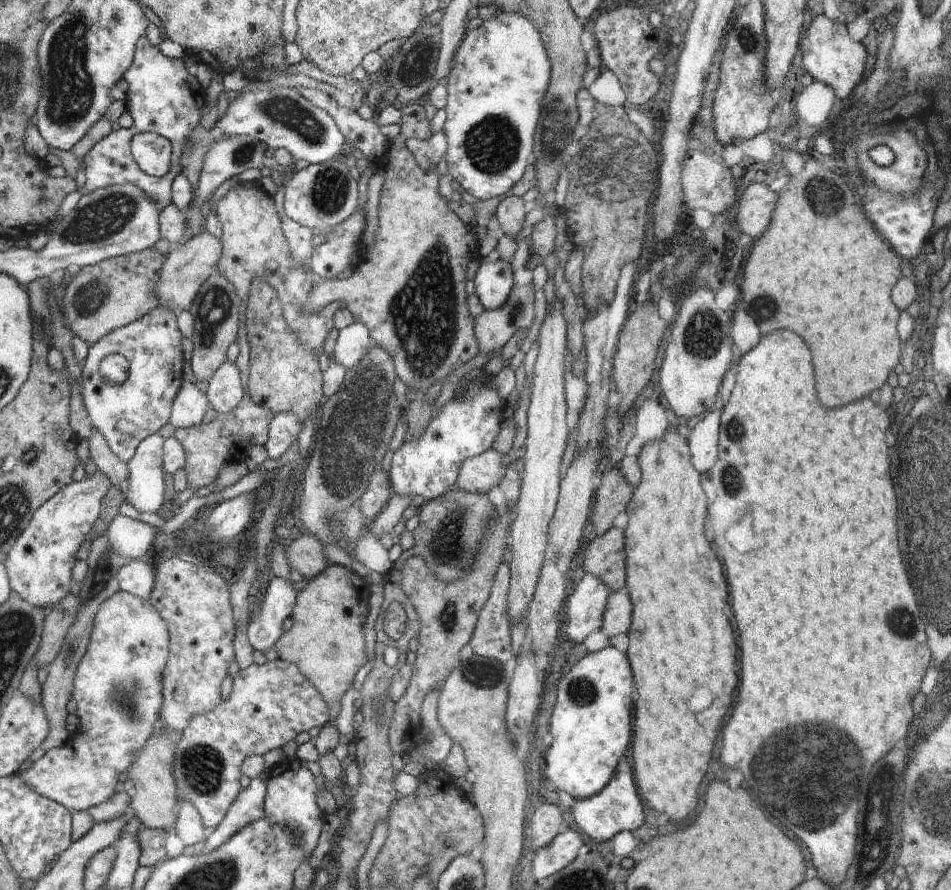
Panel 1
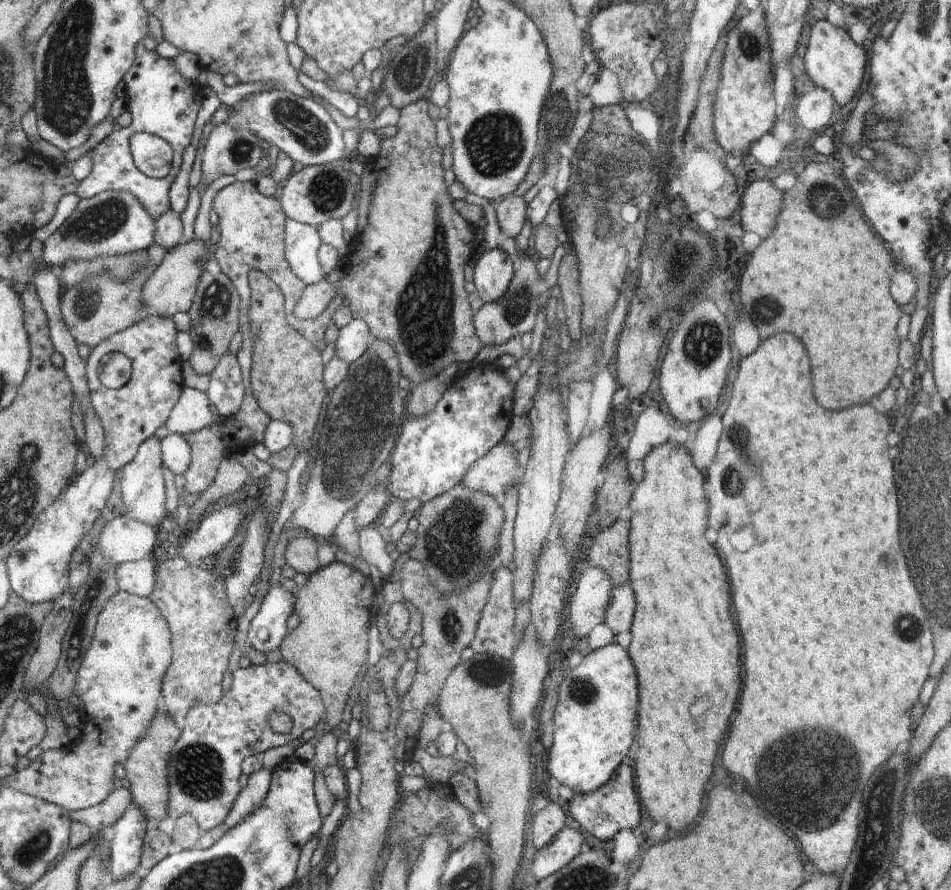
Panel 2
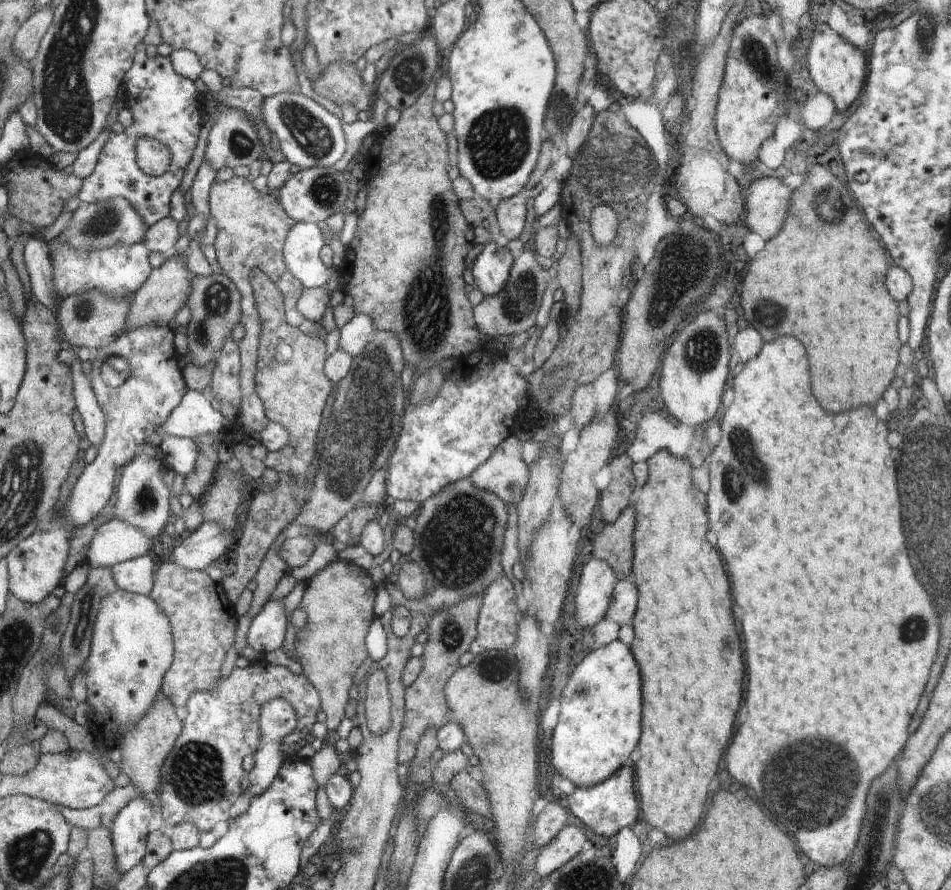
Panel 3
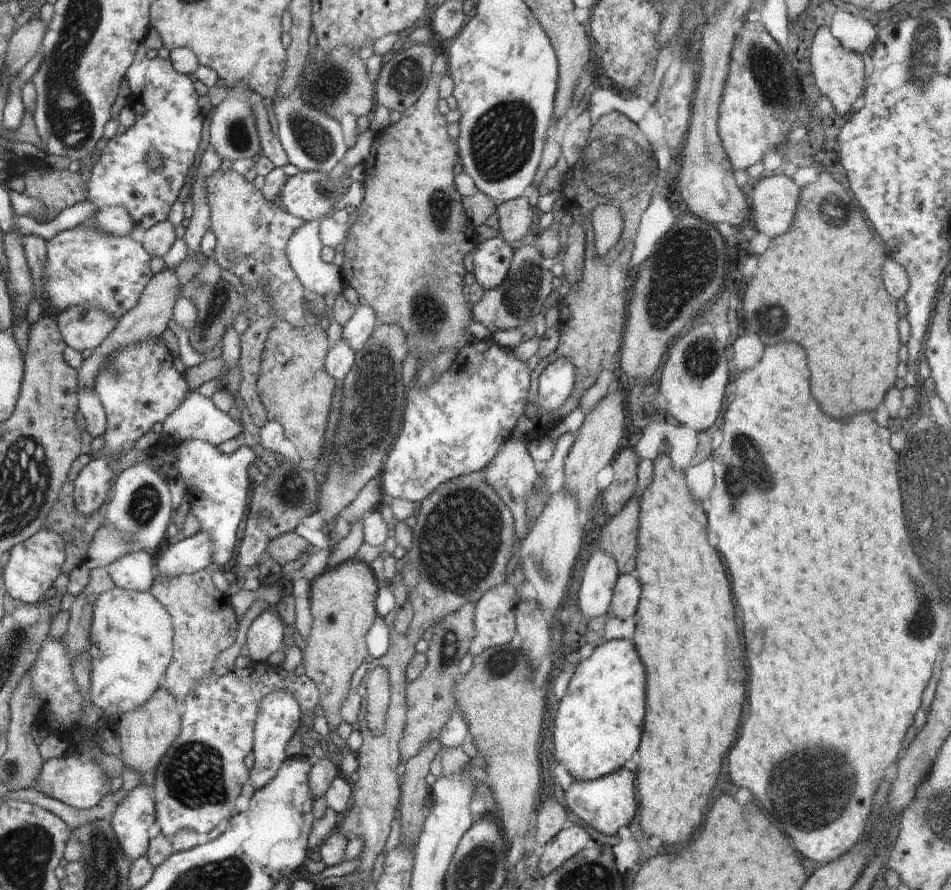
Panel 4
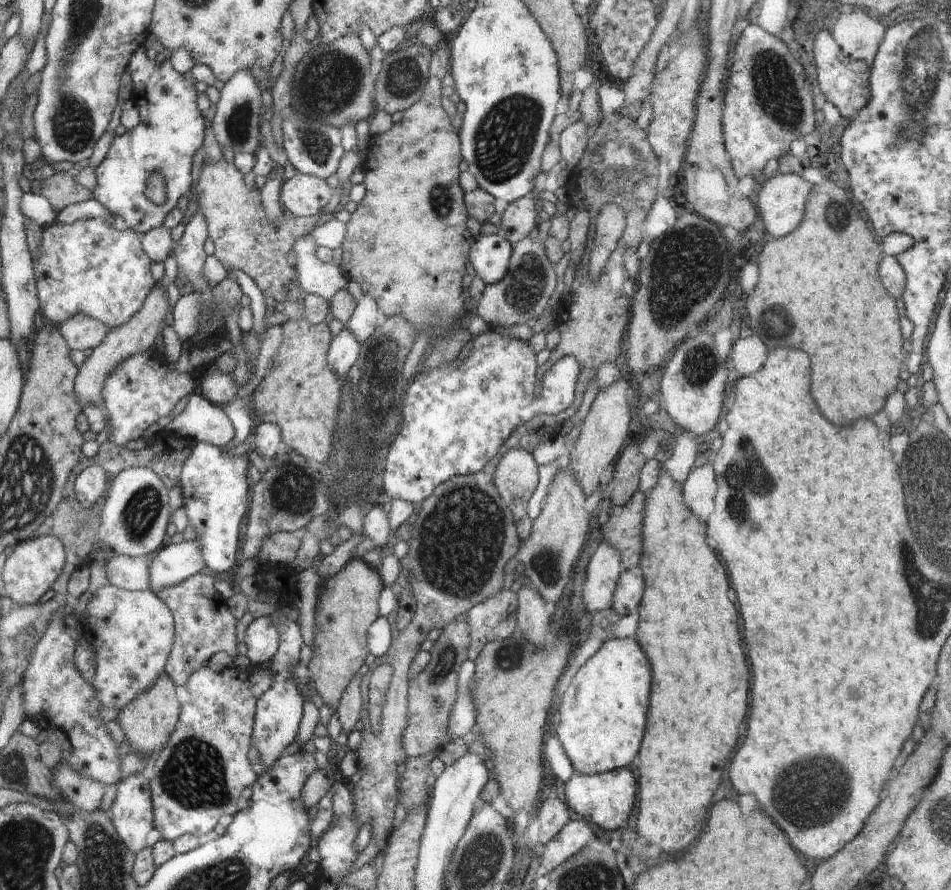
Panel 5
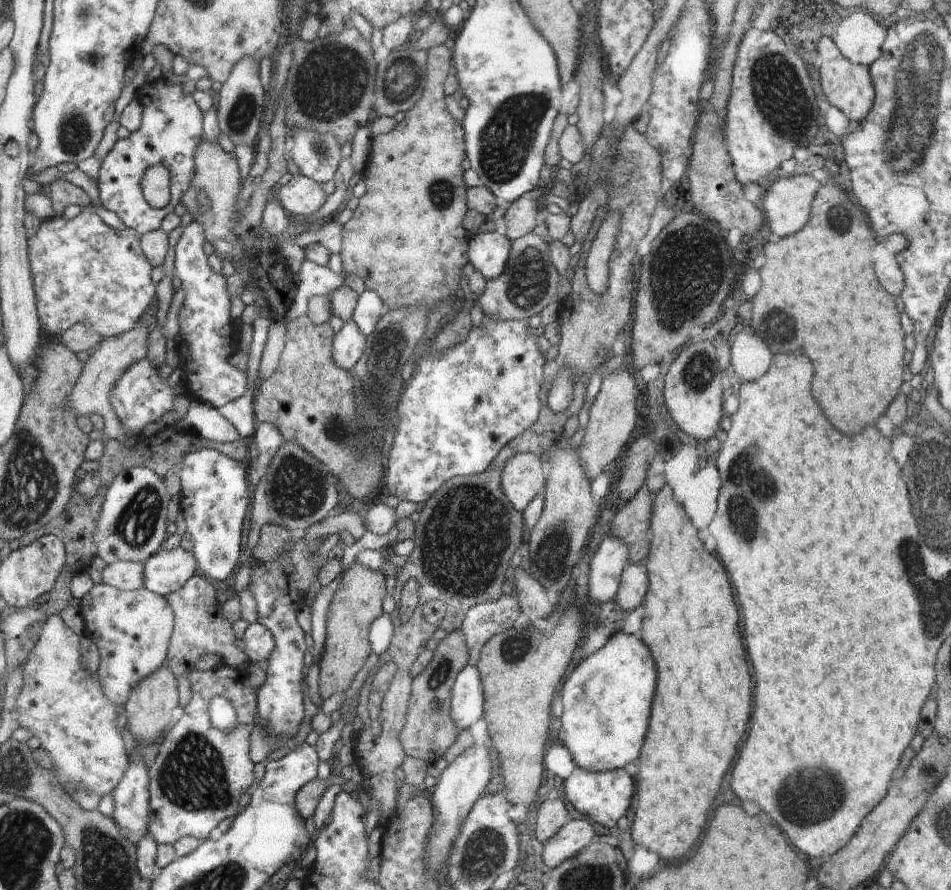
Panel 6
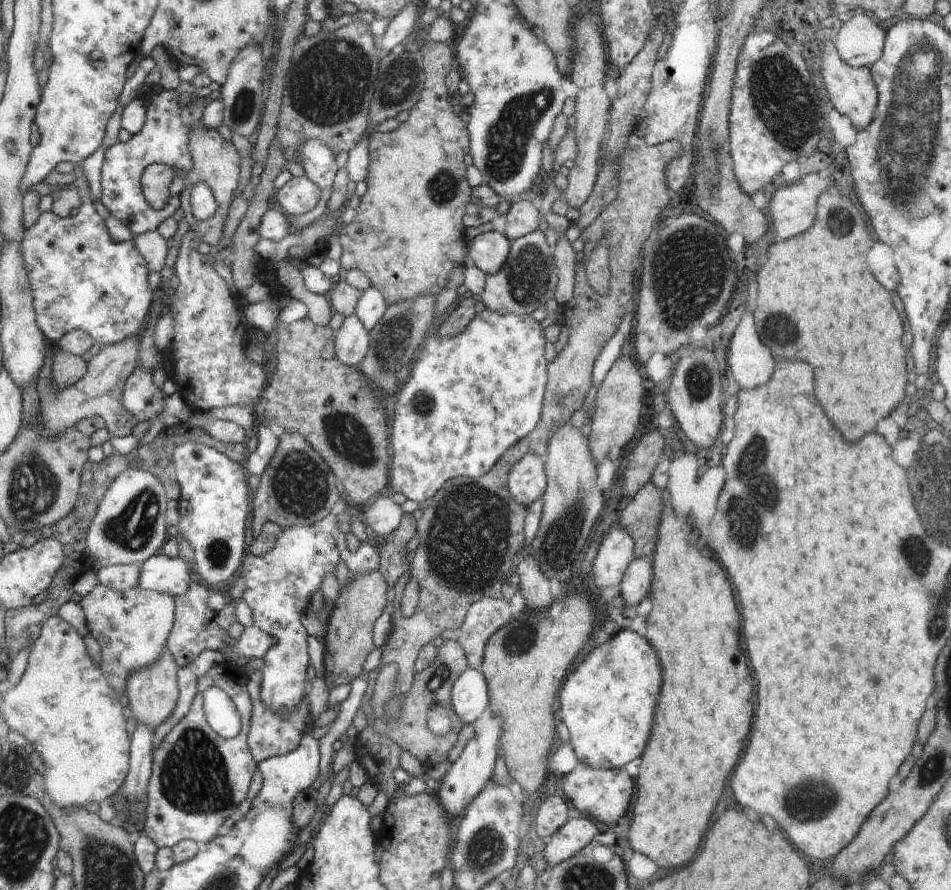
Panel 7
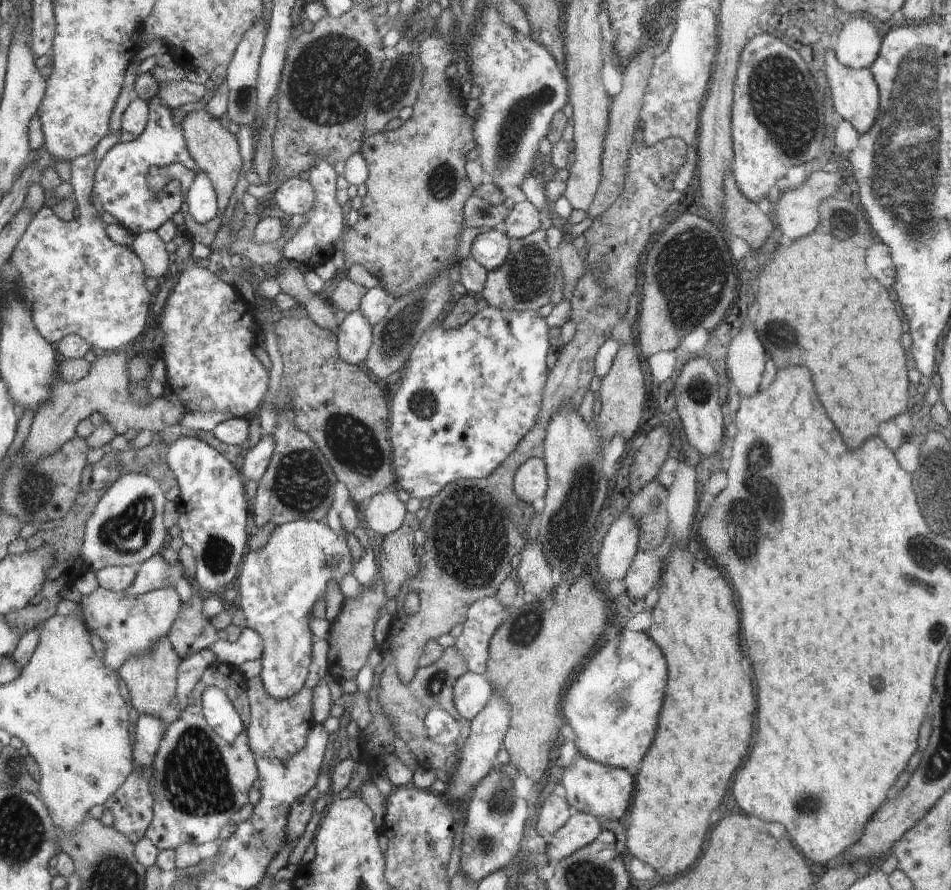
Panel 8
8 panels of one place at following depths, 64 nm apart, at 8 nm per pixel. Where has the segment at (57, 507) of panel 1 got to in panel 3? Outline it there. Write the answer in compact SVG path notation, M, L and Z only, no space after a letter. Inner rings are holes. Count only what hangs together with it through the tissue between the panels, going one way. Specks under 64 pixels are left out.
M146 324L146 326L134 328L130 332L128 330L122 331L110 344L93 351L90 360L89 379L94 396L96 396L105 418L105 433L102 444L98 447L96 458L83 468L82 474L77 478L66 507L60 511L54 509L46 522L40 522L30 536L22 540L16 548L13 548L7 554L9 590L16 598L26 603L38 604L46 597L50 597L52 591L62 585L70 550L70 530L74 526L86 526L94 520L94 517L100 515L100 511L108 504L108 500L114 492L114 476L118 464L129 463L140 451L144 440L155 432L157 426L164 426L170 413L180 404L187 388L183 372L179 366L182 356L175 350L174 337L175 330L170 324ZM110 356L122 356L130 364L130 377L117 388L110 388L110 386L104 384L100 377L100 367L105 359L110 358Z

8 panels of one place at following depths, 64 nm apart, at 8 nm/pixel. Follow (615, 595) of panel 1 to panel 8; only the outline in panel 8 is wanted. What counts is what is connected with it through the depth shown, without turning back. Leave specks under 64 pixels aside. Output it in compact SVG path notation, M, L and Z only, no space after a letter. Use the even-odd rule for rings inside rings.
M660 552L636 553L626 576L623 578L628 596L640 599L655 587L662 572L663 554Z

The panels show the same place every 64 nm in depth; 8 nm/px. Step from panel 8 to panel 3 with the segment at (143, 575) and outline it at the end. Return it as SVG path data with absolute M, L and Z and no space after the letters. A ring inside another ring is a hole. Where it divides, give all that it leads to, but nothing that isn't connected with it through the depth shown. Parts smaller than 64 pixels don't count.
M204 522L194 532L184 539L183 542L174 546L172 550L172 562L176 562L178 566L186 568L186 570L202 570L208 565L213 565L222 554L229 553L228 545L231 541L231 535L226 534L218 524L214 522Z

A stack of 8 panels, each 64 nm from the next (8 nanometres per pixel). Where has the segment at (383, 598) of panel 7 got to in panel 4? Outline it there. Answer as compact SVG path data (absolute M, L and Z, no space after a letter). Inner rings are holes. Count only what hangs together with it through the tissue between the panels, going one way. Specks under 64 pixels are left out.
M348 559L338 564L336 568L329 568L324 574L314 578L312 586L307 590L307 605L312 614L312 626L310 633L303 638L305 648L302 650L302 664L305 668L305 675L316 684L319 690L319 704L324 709L330 731L336 731L338 725L343 721L340 708L350 692L352 676L369 655L365 638L377 618L375 602L381 586L372 572L370 567L360 560Z

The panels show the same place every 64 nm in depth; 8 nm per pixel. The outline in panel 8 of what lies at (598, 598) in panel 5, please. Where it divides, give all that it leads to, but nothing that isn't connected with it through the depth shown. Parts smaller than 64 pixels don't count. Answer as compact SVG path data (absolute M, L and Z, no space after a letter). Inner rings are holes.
M624 511L618 518L611 520L611 526L604 536L598 556L598 572L601 574L604 582L623 579L632 564L633 558L638 552L638 526L636 518L630 516Z

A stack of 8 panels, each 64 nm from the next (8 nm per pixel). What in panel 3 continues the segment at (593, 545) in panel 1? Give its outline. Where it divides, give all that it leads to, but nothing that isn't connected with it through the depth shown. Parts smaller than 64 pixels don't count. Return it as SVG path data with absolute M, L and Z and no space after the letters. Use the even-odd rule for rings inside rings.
M630 503L612 524L604 527L594 542L594 558L605 560L618 580L632 577L635 514Z

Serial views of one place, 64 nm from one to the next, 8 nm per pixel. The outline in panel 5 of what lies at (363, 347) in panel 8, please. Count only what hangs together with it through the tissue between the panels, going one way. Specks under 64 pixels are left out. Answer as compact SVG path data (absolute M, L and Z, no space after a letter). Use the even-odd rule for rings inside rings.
M344 327L342 332L332 339L326 360L332 372L345 377L356 364L362 350L360 342L354 340L356 336Z

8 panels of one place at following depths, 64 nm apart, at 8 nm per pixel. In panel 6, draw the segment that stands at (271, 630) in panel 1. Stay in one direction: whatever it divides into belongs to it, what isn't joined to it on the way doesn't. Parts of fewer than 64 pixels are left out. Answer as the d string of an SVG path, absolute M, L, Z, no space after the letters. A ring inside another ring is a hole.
M260 622L250 623L244 632L242 642L244 642L242 650L244 650L250 663L267 660L276 646L272 632Z

